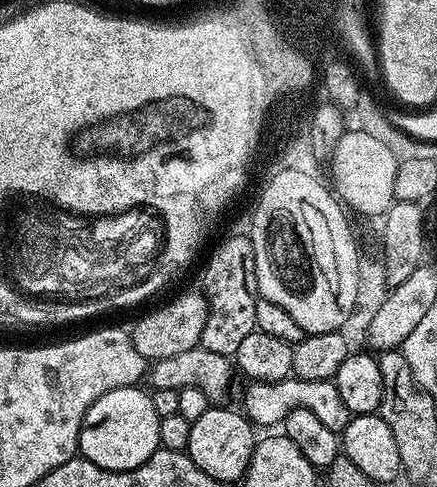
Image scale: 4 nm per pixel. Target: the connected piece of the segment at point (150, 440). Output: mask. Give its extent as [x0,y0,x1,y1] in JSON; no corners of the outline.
[79,385,160,470]

